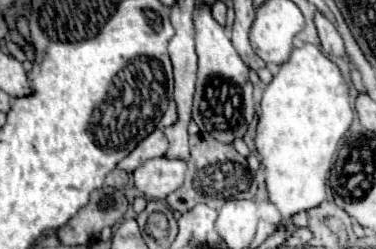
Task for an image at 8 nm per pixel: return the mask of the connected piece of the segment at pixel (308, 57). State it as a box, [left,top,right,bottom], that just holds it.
[255,43,351,219]

